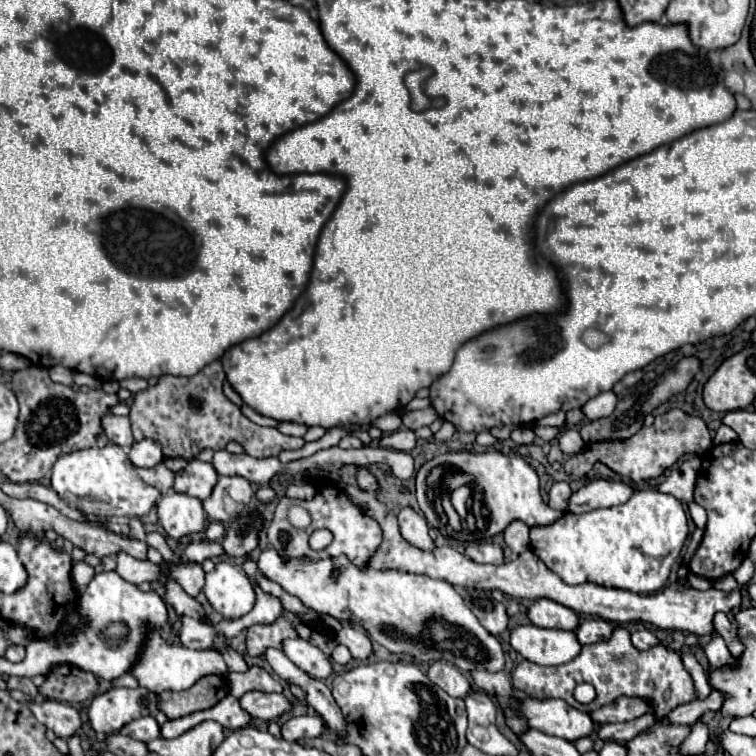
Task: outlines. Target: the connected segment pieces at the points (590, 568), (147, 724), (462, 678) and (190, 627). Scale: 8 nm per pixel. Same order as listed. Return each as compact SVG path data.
M648 487L636 491L624 505L582 515L568 511L552 525L532 527L530 541L532 551L568 585L590 581L632 593L654 593L666 583L688 533L688 517L682 503Z
M140 717L140 719L134 719L130 723L126 723L122 729L120 729L122 735L128 735L136 741L150 741L150 739L156 739L160 737L160 727L156 723L154 717Z
M436 661L428 669L428 677L432 683L442 687L452 697L464 697L470 691L468 677L448 661Z
M182 617L182 631L180 631L180 643L186 649L194 649L194 651L206 651L212 649L214 645L214 637L208 631L208 625L190 619L190 617Z

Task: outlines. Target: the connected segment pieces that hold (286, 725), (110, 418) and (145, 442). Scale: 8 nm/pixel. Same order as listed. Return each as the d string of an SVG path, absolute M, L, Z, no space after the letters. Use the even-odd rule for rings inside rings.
M316 715L316 717L292 717L282 723L282 739L286 741L298 741L306 737L318 737L326 729L326 723Z
M110 413L110 415L106 415L106 419L102 419L102 427L112 443L116 443L120 447L130 447L134 443L128 417L118 417L118 415Z
M142 439L138 443L134 443L130 447L130 461L136 465L136 467L156 467L158 463L164 461L164 455L162 455L162 447L158 447L158 443L154 443L152 439Z

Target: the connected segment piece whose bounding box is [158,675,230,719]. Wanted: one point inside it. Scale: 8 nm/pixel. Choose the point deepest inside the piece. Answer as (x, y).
(206, 692)

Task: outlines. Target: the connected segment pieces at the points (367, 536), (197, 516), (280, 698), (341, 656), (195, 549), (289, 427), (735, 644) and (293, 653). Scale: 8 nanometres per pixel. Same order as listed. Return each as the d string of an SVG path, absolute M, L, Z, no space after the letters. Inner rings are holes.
M324 487L316 493L314 499L310 501L304 501L304 499L290 499L290 497L282 497L278 507L276 507L276 513L274 513L274 519L268 527L268 541L278 547L278 551L286 551L286 555L306 555L306 559L324 559L326 555L334 557L334 555L348 555L354 563L358 565L366 565L366 561L370 559L370 555L378 549L378 545L382 543L382 529L378 527L378 523L374 523L374 519L370 519L368 515L362 515L352 503L350 499L346 497L346 493L338 487ZM290 505L302 505L310 511L312 515L312 523L308 529L294 529L290 523L288 523L288 507ZM316 529L330 529L334 533L334 541L322 549L322 551L312 551L310 545L308 545L308 537L312 535L312 531ZM280 533L288 533L290 535L290 541L286 545L282 545L282 541L278 539Z
M170 489L166 495L162 495L156 507L160 525L174 539L198 533L206 527L206 511L202 501L196 497Z
M250 691L240 699L240 705L244 711L248 711L252 717L274 721L282 717L284 713L292 711L294 701L280 693L262 693L262 691Z
M336 645L330 657L332 657L334 663L338 663L338 665L348 665L350 659L352 659L352 657L350 657L350 651L348 651L344 645Z
M190 543L186 553L184 553L184 557L192 559L196 563L202 563L204 559L210 559L214 555L224 555L224 549L222 549L220 543L214 543L214 545L210 545L210 543Z
M282 423L282 425L278 425L278 429L286 435L294 435L294 437L304 437L304 433L308 431L308 427L302 423Z
M718 613L718 615L714 617L714 627L716 627L716 633L726 641L726 645L728 645L730 653L732 653L734 657L740 657L740 655L744 653L744 649L746 649L746 647L744 647L744 643L740 641L738 627L736 627L734 623L730 623L728 615Z
M288 639L282 647L286 657L300 667L304 673L308 673L314 679L328 679L332 675L332 663L326 653L322 653L316 645L304 641L304 639Z

